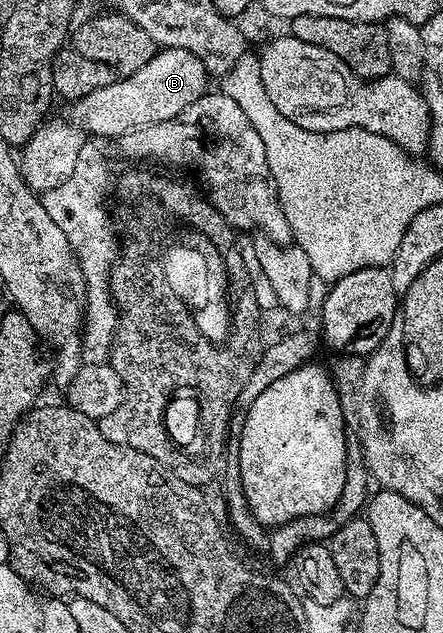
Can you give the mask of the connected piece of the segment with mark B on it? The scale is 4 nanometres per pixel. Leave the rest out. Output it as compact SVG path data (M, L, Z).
M161 47L154 57L139 67L139 71L114 79L107 87L99 87L99 91L91 91L91 95L72 102L72 120L86 134L94 133L94 138L119 139L129 129L175 119L179 111L191 107L195 99L207 92L208 85L205 84L208 81L211 81L211 74L191 51Z

